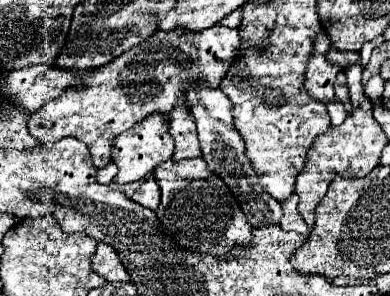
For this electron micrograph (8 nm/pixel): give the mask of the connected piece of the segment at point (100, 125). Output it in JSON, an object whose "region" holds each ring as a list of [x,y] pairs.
{"region":[[[223,25],[203,31],[187,31],[175,27],[173,31],[155,31],[143,43],[125,51],[105,67],[95,71],[73,71],[85,77],[87,87],[65,89],[61,97],[49,101],[43,109],[29,117],[29,131],[39,141],[61,141],[63,137],[75,137],[83,141],[91,153],[95,167],[105,167],[111,161],[111,143],[115,137],[151,113],[163,113],[169,117],[177,99],[183,99],[187,83],[195,83],[197,77],[205,79],[209,87],[219,87],[223,75],[227,75],[231,61],[239,57],[241,37],[237,29]]]}

